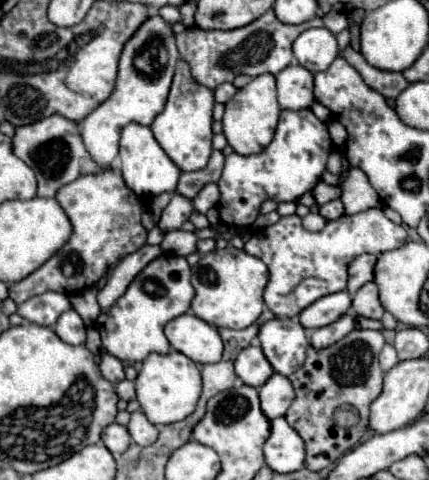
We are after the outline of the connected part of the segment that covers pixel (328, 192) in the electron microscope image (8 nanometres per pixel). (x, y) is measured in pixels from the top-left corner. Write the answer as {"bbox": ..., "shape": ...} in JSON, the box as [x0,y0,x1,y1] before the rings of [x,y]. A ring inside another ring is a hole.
{"bbox":[312,181,340,205],"shape":[[[320,181],[320,185],[316,185],[312,193],[314,193],[318,205],[324,205],[324,203],[340,197],[340,187],[332,187],[332,185],[326,185],[324,181]]]}

